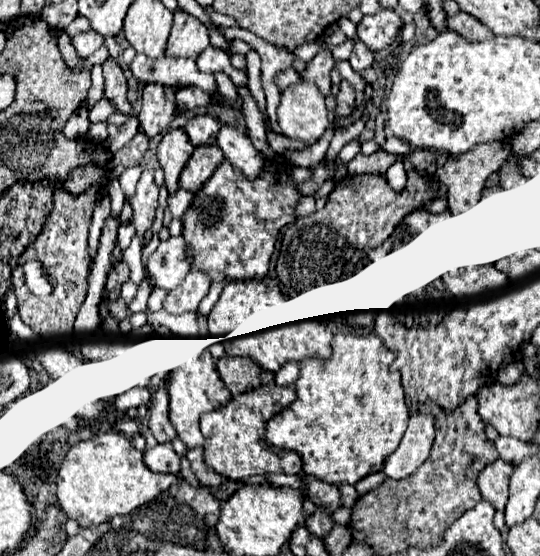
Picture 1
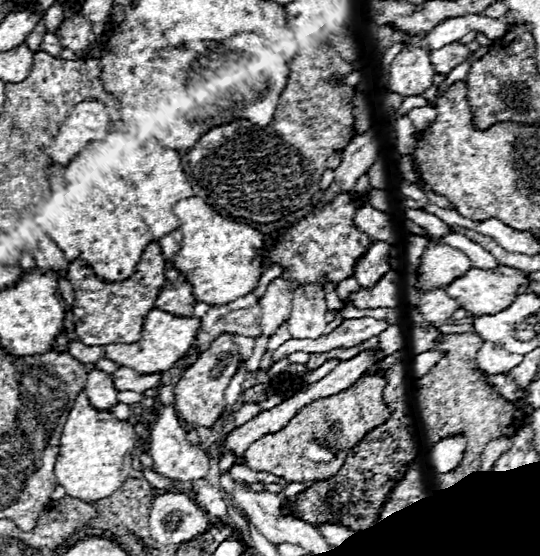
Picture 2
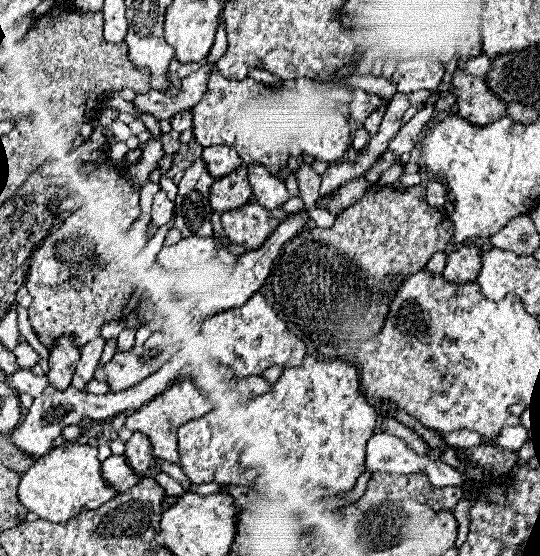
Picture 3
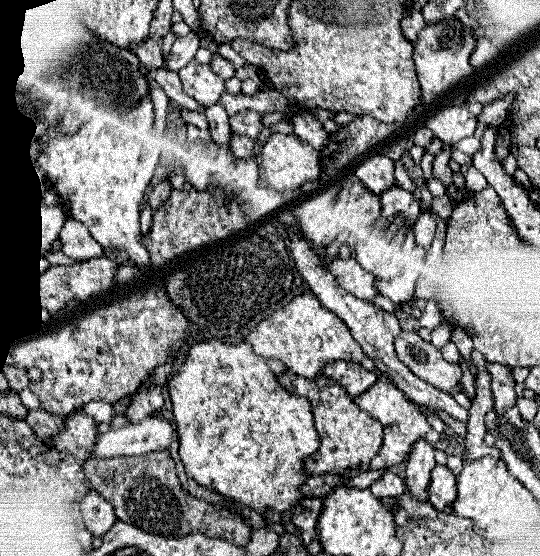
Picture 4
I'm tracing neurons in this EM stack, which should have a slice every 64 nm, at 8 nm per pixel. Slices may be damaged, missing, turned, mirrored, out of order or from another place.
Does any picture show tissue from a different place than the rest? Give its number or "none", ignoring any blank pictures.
none

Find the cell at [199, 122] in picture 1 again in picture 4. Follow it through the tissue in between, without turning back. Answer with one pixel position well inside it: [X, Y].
[376, 172]

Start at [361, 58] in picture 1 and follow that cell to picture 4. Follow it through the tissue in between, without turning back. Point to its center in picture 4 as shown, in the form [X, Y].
[241, 147]

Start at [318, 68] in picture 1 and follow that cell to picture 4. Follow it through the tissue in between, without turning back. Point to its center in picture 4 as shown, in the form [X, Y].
[249, 123]

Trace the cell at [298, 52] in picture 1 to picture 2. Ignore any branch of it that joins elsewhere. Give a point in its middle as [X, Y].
[406, 140]

